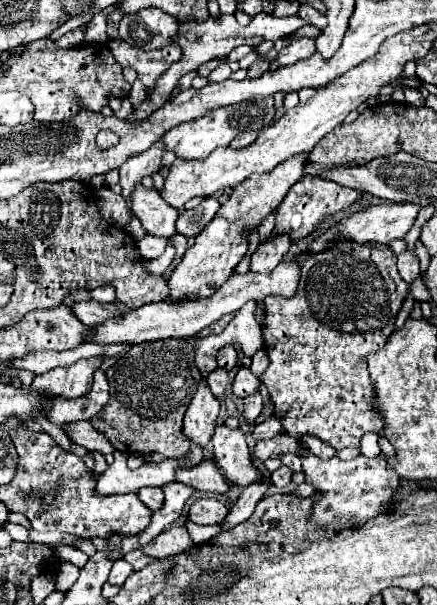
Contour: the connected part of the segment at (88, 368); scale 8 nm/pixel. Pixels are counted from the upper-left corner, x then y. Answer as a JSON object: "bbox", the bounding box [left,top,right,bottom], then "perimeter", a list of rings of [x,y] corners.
{"bbox":[32,356,106,398],"perimeter":[[[106,356],[84,358],[70,366],[54,368],[42,376],[34,376],[32,390],[42,390],[52,396],[64,396],[64,398],[80,398],[90,390],[92,376],[96,368],[100,368],[104,358]]]}

